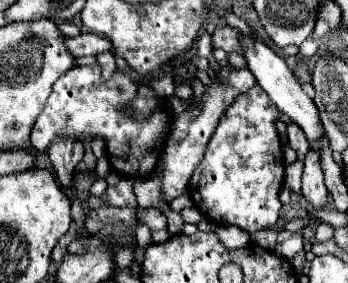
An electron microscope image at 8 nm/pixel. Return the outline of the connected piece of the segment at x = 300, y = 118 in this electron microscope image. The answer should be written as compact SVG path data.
M242 36L242 38L240 38L240 44L242 44L242 48L244 48L246 64L248 64L250 72L256 76L256 82L264 88L264 92L266 92L266 94L270 96L270 100L278 106L278 110L284 112L286 116L290 116L290 120L296 122L296 124L304 130L304 134L306 134L306 138L308 138L308 142L310 142L310 148L316 150L316 152L322 152L322 150L320 150L320 140L322 140L322 136L324 136L324 128L322 128L320 118L318 118L318 108L316 108L316 104L306 96L306 92L304 92L302 86L298 84L298 80L294 78L294 72L288 68L286 60L280 58L270 46L266 46L266 44L258 42L258 40L252 40L252 36Z

